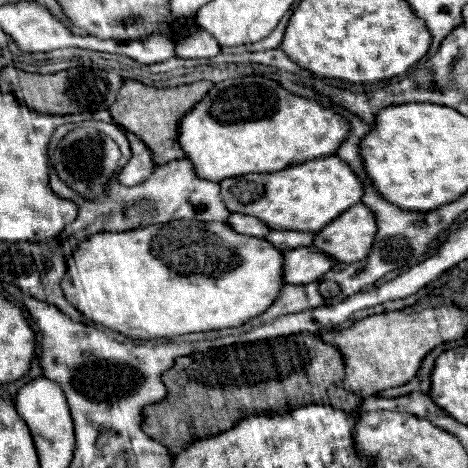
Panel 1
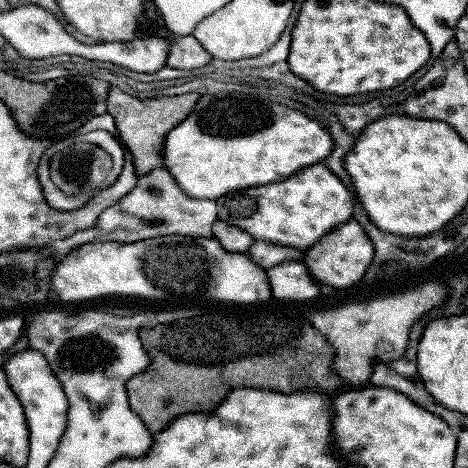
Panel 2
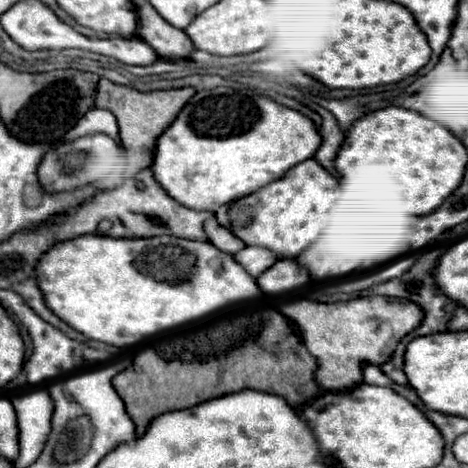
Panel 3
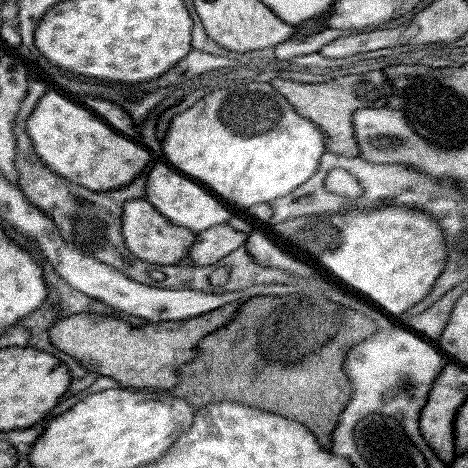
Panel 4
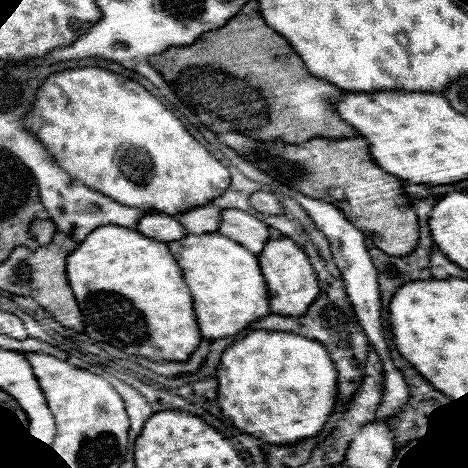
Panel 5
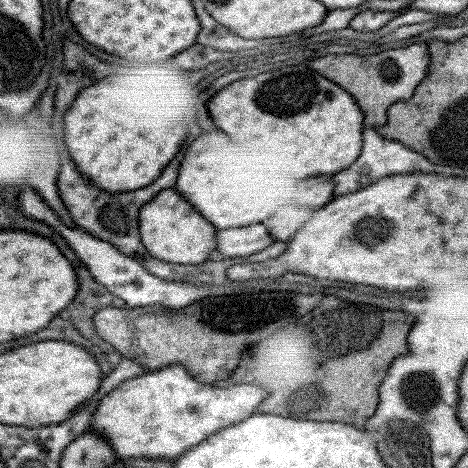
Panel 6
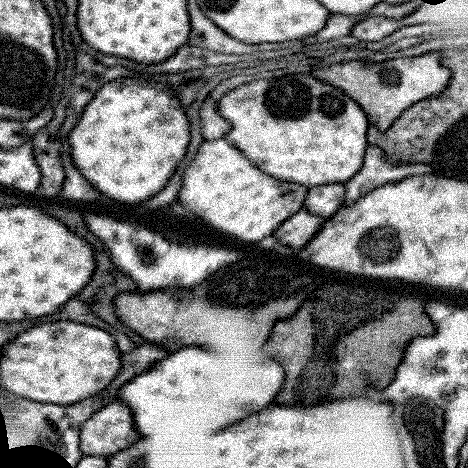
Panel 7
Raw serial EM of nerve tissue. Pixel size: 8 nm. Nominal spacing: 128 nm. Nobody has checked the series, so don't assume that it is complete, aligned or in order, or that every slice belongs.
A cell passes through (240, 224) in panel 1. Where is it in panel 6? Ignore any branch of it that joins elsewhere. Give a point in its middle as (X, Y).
(312, 193)

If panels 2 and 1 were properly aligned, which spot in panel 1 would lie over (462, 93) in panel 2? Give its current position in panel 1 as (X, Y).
(460, 78)

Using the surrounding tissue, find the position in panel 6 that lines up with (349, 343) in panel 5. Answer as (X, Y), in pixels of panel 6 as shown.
(77, 214)

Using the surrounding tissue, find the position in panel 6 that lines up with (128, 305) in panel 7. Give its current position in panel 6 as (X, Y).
(121, 316)

